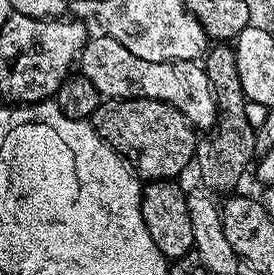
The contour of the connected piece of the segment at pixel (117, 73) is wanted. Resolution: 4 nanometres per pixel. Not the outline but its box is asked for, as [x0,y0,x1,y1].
[77,34,218,130]

